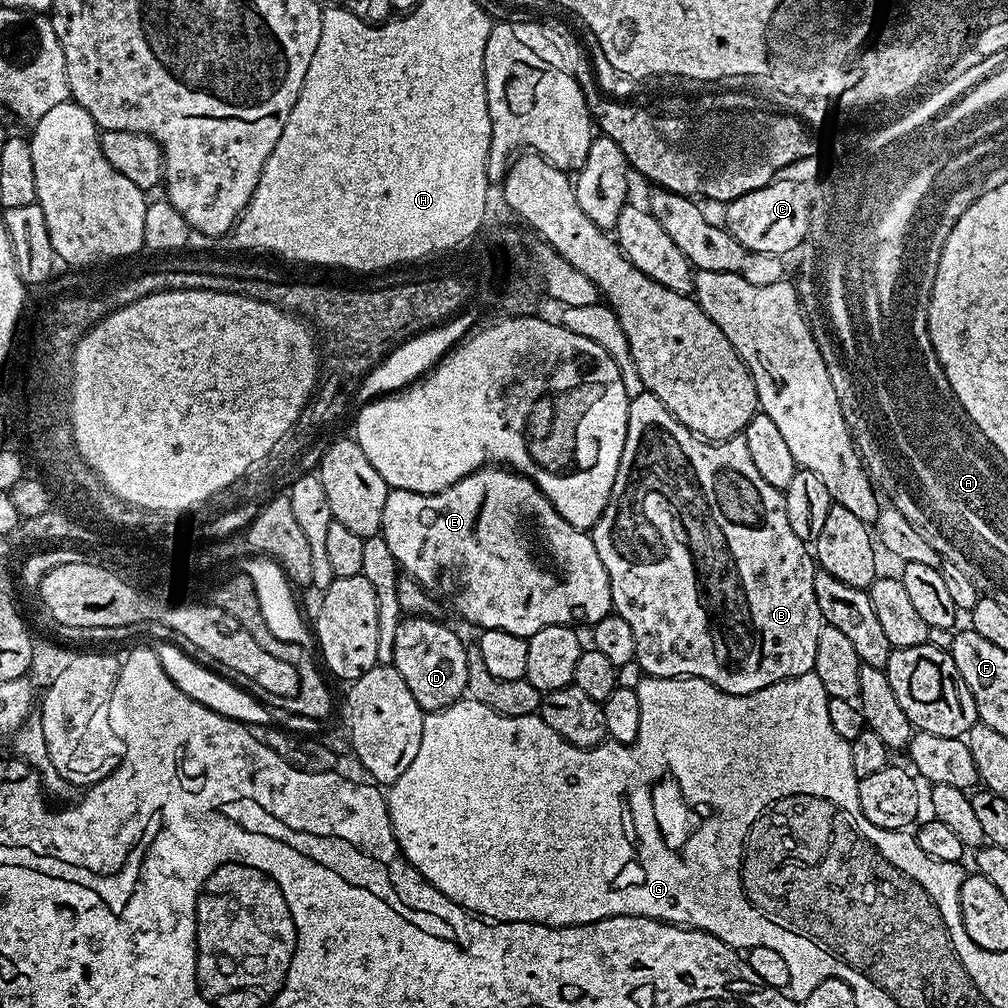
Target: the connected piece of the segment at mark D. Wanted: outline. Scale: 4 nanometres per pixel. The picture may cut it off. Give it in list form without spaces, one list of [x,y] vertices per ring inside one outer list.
[[[405,615],[398,622],[394,637],[391,667],[402,674],[402,682],[410,686],[414,702],[426,714],[455,704],[466,693],[466,654],[468,648],[452,628],[432,616]]]

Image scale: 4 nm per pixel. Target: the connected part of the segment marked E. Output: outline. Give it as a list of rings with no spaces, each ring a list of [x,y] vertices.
[[[485,466],[479,468],[477,472],[471,472],[466,478],[462,478],[458,482],[454,482],[454,486],[450,486],[446,490],[441,492],[411,492],[410,490],[402,490],[401,488],[394,488],[389,491],[386,498],[386,506],[382,506],[382,522],[380,523],[379,535],[386,538],[386,546],[390,546],[390,554],[394,554],[397,564],[411,579],[418,581],[421,586],[428,592],[432,593],[433,597],[439,598],[441,601],[449,600],[452,603],[452,608],[460,616],[465,616],[472,624],[477,624],[477,629],[487,630],[490,628],[497,628],[502,630],[506,634],[518,634],[522,637],[530,637],[534,634],[538,634],[538,630],[542,630],[546,626],[554,626],[555,624],[567,624],[569,626],[591,626],[597,624],[602,618],[606,618],[613,611],[612,607],[612,591],[610,590],[610,582],[608,581],[608,575],[606,570],[602,566],[602,558],[598,558],[598,550],[594,550],[594,542],[591,535],[587,531],[575,528],[570,522],[566,522],[562,518],[562,514],[558,514],[558,510],[554,510],[554,506],[543,496],[540,492],[540,487],[532,480],[529,480],[526,476],[521,476],[518,472],[513,472],[511,468],[507,466]]]

